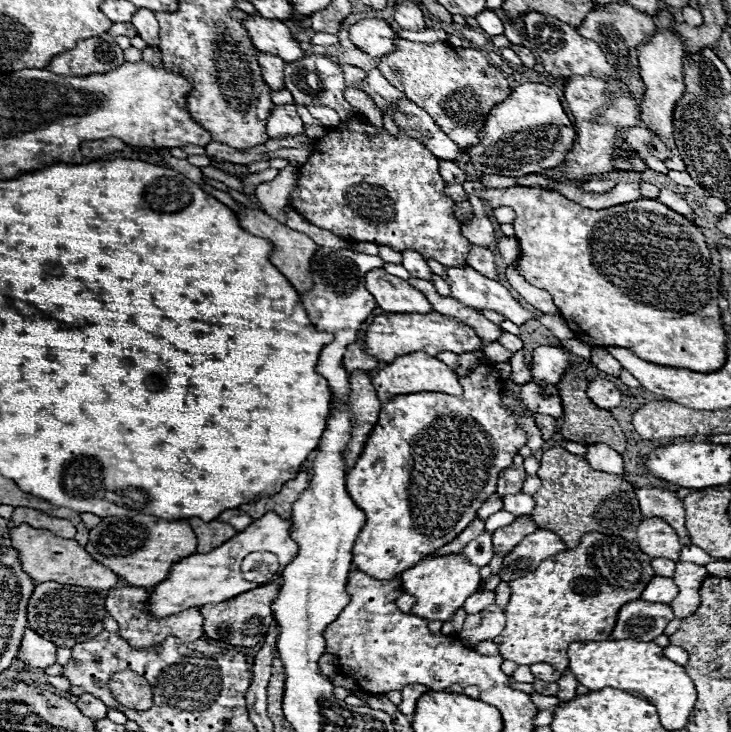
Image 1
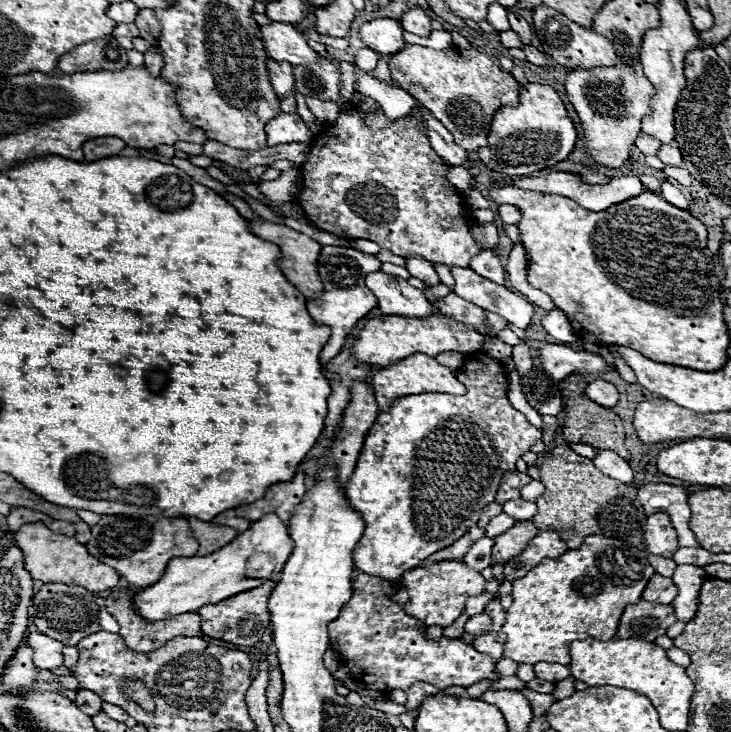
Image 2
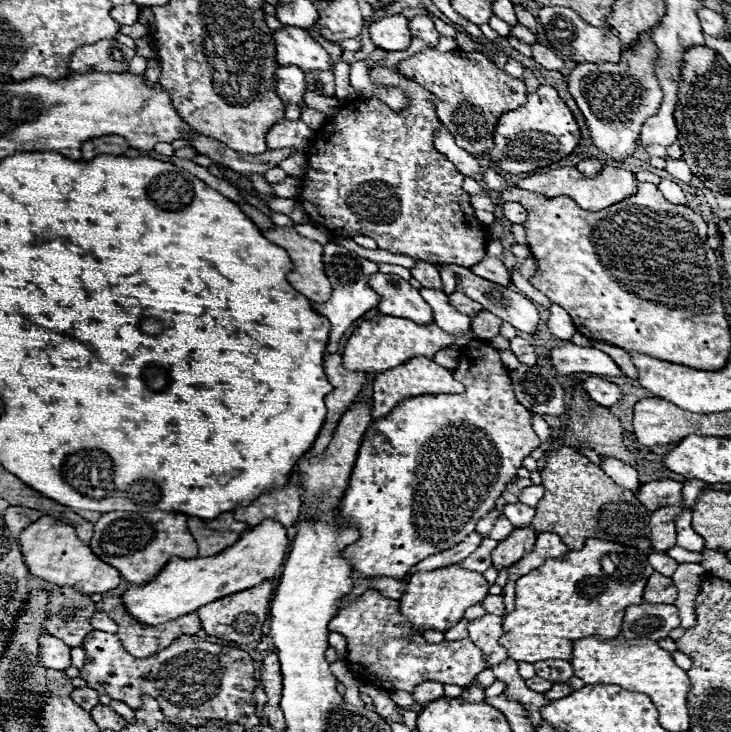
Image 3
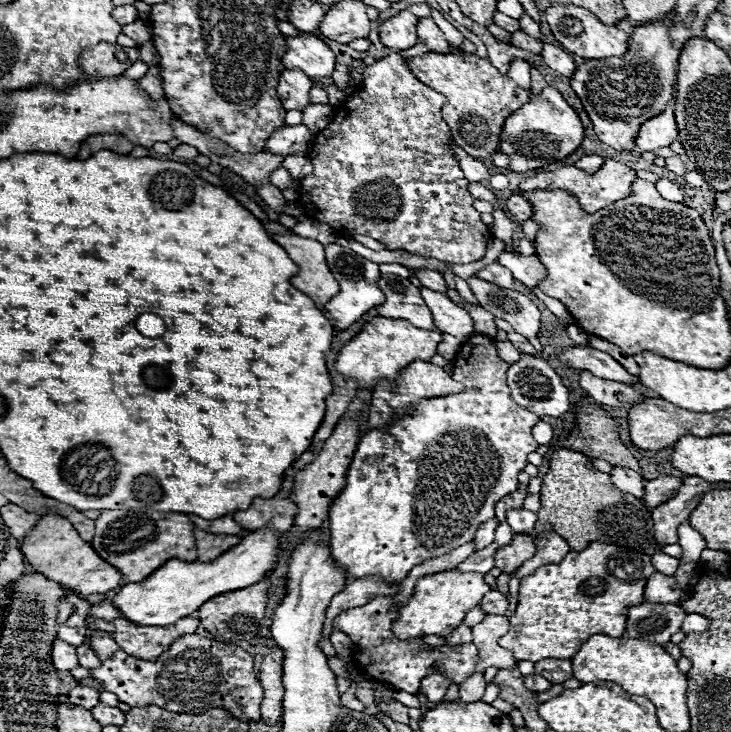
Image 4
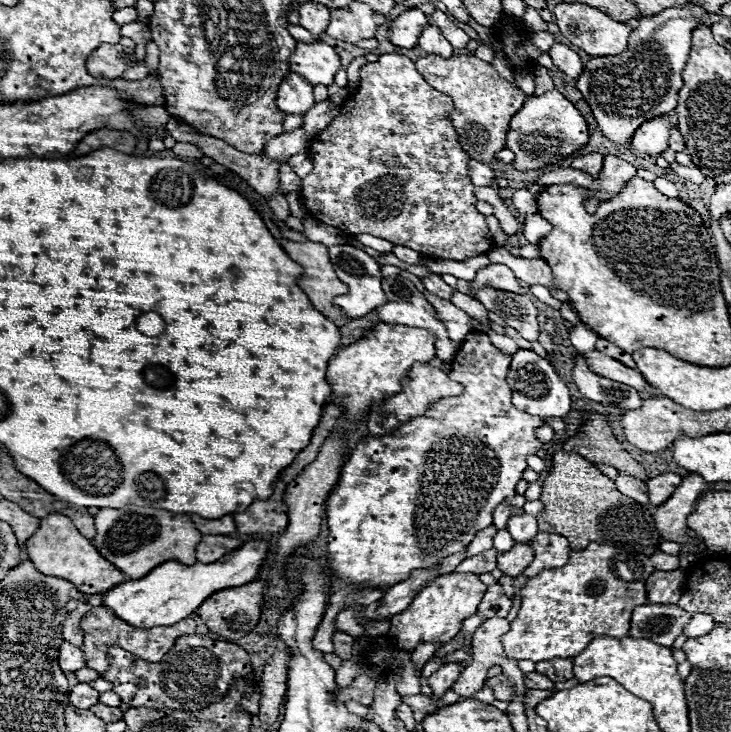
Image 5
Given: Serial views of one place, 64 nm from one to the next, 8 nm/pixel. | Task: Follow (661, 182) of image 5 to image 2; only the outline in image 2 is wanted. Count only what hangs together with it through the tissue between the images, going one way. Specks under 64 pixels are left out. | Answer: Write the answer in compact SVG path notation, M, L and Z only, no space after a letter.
M662 182L662 186L660 186L660 194L664 196L666 202L674 204L676 208L688 210L688 200L684 198L684 194L682 194L674 184L670 184L670 182Z

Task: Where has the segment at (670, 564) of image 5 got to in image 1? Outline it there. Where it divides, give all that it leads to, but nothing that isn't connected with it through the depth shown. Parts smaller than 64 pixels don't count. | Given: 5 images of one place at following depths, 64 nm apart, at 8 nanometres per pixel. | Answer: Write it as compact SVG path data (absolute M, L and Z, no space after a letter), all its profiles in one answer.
M652 558L652 568L654 568L656 576L666 576L666 578L672 578L672 574L674 574L674 566L676 566L676 562L672 562L672 560Z

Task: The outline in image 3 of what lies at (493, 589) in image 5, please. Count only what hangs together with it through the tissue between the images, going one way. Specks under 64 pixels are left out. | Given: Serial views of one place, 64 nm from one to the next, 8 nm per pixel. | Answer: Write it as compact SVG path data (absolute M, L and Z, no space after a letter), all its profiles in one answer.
M488 594L488 596L484 598L482 606L486 608L486 612L488 612L488 614L498 614L498 616L504 616L504 596L502 596L502 594L498 594L498 596Z

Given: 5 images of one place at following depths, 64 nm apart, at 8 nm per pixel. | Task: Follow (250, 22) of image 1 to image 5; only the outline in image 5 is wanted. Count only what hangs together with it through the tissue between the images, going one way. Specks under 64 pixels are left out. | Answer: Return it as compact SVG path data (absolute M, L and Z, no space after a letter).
M298 42L296 52L290 58L292 72L306 78L306 82L310 82L312 86L334 84L334 74L340 70L340 66L340 56L332 46L324 42Z

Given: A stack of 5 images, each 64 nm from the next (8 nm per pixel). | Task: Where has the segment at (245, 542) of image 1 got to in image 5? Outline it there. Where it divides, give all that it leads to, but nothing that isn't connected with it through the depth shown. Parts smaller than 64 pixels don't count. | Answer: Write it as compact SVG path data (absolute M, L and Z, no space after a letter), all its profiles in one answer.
M252 540L246 542L240 552L232 552L232 556L224 556L224 560L216 560L216 564L200 564L196 562L192 568L184 564L176 564L174 560L168 564L160 564L144 576L142 580L128 580L110 588L102 594L102 606L112 610L120 620L134 628L154 628L154 626L172 626L178 620L188 618L212 592L224 588L236 588L248 584L258 576L258 570L268 554L268 542Z

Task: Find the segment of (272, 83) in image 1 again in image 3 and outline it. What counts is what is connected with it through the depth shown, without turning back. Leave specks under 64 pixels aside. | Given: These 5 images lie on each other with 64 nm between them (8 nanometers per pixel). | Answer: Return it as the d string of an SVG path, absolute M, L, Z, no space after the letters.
M280 66L276 70L276 80L278 80L278 96L284 104L304 104L304 94L306 94L306 80L304 72L296 66Z

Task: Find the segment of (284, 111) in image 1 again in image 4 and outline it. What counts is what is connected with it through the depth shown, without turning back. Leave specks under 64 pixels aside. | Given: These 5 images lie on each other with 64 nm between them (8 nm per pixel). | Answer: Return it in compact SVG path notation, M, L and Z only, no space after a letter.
M304 124L282 126L278 132L274 132L266 140L266 150L276 156L290 156L296 152L306 152L312 136L314 136L314 132L310 132Z

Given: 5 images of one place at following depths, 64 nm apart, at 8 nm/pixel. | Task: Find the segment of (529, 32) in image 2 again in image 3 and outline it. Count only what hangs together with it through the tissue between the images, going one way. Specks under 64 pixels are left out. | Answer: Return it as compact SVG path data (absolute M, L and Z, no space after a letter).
M518 3L516 6L516 15L518 18L518 23L524 25L529 28L533 33L537 33L536 26L539 26L537 19L532 16L530 12L525 10L522 3Z

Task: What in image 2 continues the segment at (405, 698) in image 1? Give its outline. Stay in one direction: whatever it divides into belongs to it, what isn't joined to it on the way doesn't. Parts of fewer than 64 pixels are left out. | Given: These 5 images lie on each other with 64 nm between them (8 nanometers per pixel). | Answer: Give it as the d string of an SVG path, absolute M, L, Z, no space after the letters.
M414 684L412 688L406 690L406 694L408 694L406 708L408 708L408 710L416 710L416 708L422 704L424 698L434 696L434 694L440 694L440 692L442 692L442 690L436 688L434 684Z

